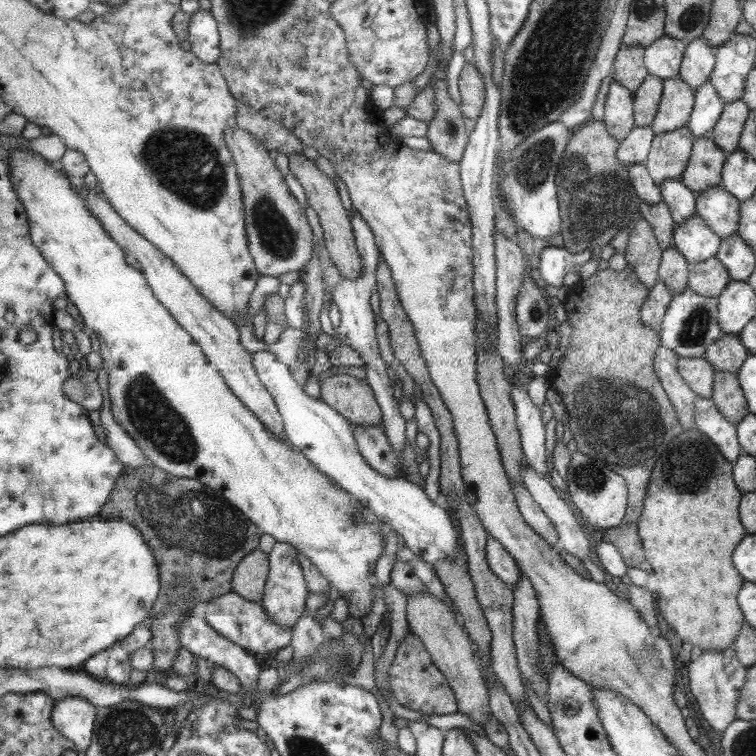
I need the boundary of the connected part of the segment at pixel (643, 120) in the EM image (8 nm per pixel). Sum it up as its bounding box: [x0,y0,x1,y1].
[633,74,664,126]

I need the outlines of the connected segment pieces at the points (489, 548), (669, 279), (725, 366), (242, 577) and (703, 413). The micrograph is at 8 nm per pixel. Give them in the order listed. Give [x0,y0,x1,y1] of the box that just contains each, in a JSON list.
[[485,535,522,588],[661,246,689,297],[702,334,749,374],[233,548,269,602],[696,397,742,462]]

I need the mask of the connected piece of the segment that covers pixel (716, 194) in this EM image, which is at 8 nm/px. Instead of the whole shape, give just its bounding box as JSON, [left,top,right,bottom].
[697,184,740,239]

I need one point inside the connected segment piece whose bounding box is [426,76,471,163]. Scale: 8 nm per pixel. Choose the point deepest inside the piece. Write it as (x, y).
(448, 131)

